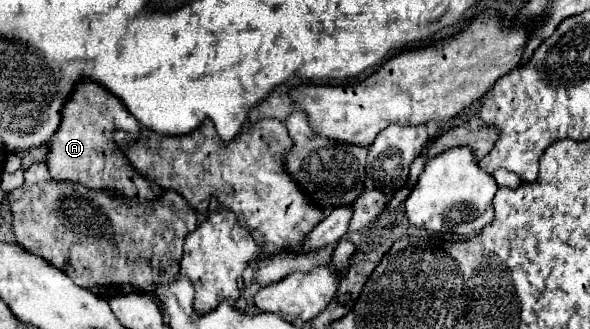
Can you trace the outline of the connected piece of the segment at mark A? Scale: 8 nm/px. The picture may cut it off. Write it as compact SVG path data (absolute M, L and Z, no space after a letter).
M80 80L72 96L66 100L60 112L60 126L48 144L48 172L56 180L72 180L80 182L88 188L112 188L128 198L136 198L140 202L156 198L162 190L156 182L150 182L142 176L130 160L120 152L116 142L112 140L112 132L120 128L134 136L140 134L140 124L126 110L126 106L116 100L102 84L94 80Z

